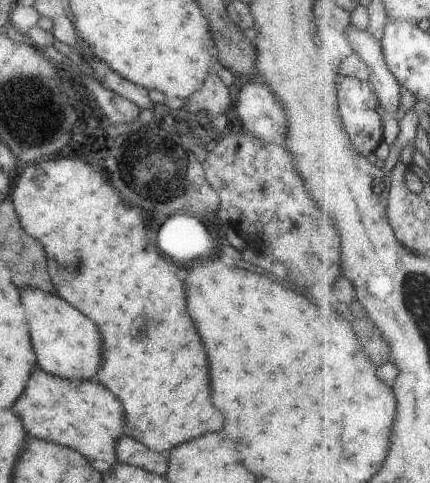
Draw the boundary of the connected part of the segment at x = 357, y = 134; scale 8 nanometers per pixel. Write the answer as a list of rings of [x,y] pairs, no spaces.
[[[339,77],[340,106],[344,124],[358,150],[367,157],[374,154],[385,137],[385,123],[377,109],[377,93],[373,83],[359,77]]]

